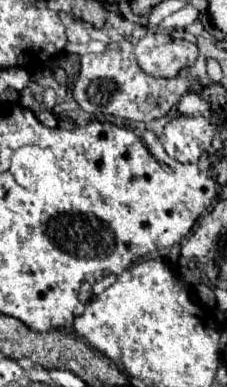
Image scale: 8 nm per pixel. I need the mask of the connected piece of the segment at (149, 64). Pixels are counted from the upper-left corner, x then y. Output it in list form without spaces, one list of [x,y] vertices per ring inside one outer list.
[[[148,30],[148,34],[138,40],[138,44],[136,44],[136,48],[134,48],[134,54],[136,54],[138,66],[140,66],[146,74],[150,74],[150,76],[154,76],[154,78],[174,78],[182,68],[190,68],[190,66],[196,62],[196,58],[198,58],[198,48],[196,48],[196,44],[192,42],[174,40],[174,38],[170,38],[168,34]]]

